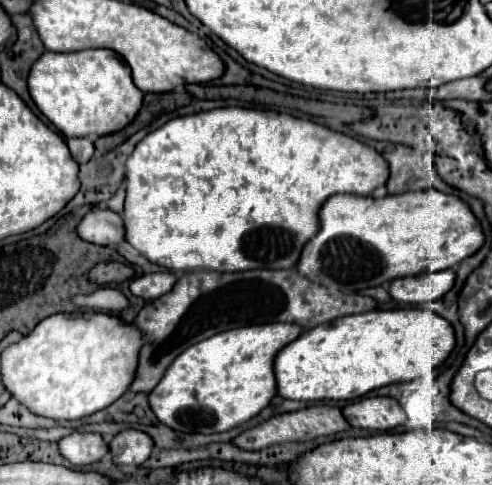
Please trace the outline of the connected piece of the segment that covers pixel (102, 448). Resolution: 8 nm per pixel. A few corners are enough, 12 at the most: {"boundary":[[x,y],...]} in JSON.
{"boundary":[[73,432],[59,452],[77,466],[101,460],[109,444],[97,432]]}

